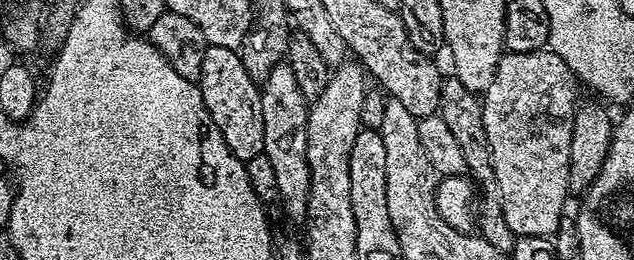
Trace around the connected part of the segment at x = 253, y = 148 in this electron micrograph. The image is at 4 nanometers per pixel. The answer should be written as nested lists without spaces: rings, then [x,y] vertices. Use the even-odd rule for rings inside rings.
[[[208,46],[197,85],[211,122],[217,124],[221,136],[225,136],[225,144],[229,144],[229,152],[233,152],[233,156],[237,156],[243,163],[262,154],[265,124],[261,116],[260,87],[249,76],[249,72],[245,72],[239,51]]]

